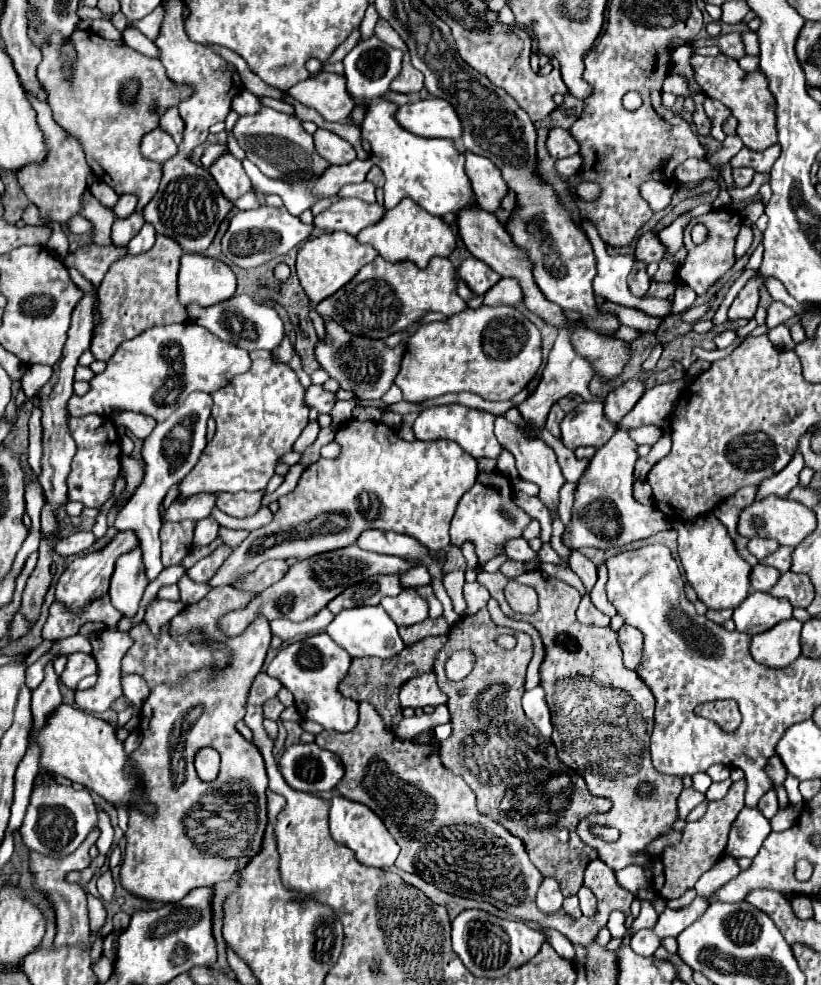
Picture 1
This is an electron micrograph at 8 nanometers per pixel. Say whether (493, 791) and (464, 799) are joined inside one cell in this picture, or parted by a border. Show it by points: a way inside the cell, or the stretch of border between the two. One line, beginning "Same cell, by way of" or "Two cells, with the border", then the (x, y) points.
Two cells, with the border (438, 752), (445, 768), (463, 778), (469, 785), (469, 788), (475, 793), (479, 812), (498, 822), (513, 836), (521, 839)

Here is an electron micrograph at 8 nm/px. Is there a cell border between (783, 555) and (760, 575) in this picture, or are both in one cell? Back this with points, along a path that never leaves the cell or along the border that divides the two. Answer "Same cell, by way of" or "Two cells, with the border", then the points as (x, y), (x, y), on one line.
Two cells, with the border (760, 563), (762, 563), (762, 565), (773, 567), (774, 569), (777, 569), (779, 570), (779, 572), (782, 573)

